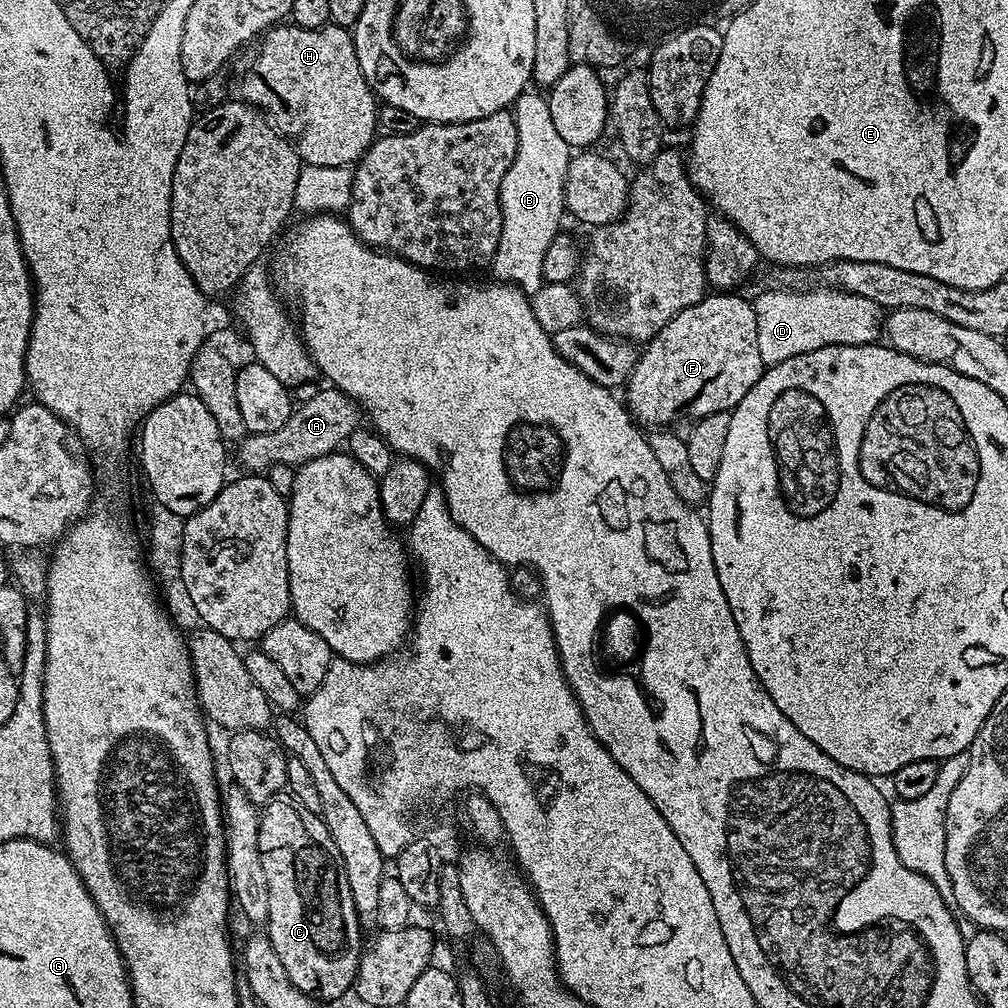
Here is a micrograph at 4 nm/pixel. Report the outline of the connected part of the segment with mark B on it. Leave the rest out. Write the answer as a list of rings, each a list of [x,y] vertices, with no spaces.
[[[526,90],[514,105],[518,148],[506,178],[500,187],[500,210],[502,214],[502,234],[498,238],[498,250],[494,254],[490,271],[497,281],[521,288],[526,294],[540,289],[542,278],[542,258],[546,249],[561,231],[560,219],[565,219],[564,179],[570,159],[570,149],[566,138],[558,134],[554,118],[550,118],[547,95]]]

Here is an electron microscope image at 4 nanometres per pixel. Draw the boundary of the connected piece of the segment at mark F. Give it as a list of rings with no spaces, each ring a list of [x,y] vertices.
[[[740,294],[705,295],[643,345],[626,385],[626,407],[633,421],[660,430],[683,416],[695,422],[715,412],[731,412],[746,398],[766,366],[758,354],[752,300],[736,295]]]

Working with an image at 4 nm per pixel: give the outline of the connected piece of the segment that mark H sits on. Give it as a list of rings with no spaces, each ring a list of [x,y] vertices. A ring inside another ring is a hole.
[[[281,22],[269,28],[263,33],[260,49],[256,52],[256,57],[252,60],[252,65],[248,68],[248,73],[244,76],[244,81],[240,84],[239,95],[245,104],[250,104],[254,108],[259,108],[269,121],[274,125],[281,136],[292,141],[296,153],[300,155],[304,164],[313,164],[314,166],[338,166],[346,168],[355,165],[360,157],[368,151],[373,140],[378,136],[377,109],[378,97],[372,88],[366,82],[362,74],[362,66],[358,66],[358,54],[352,41],[352,32],[347,28],[339,28],[334,23],[326,23],[320,28],[300,28],[297,24],[291,22]]]

